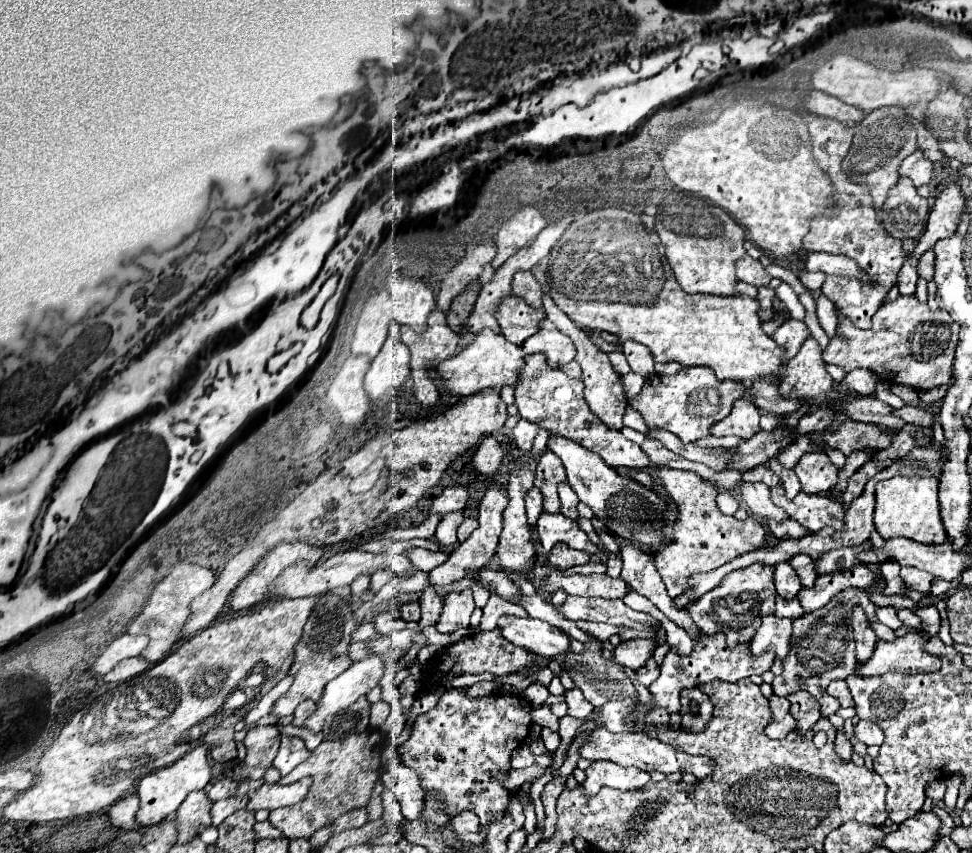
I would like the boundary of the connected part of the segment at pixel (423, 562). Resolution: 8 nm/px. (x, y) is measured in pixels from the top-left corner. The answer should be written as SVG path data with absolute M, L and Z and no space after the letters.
M411 548L409 560L411 560L417 568L421 568L423 572L429 572L429 570L433 570L435 566L441 566L441 564L447 560L449 554L451 554L451 552L445 552L445 550L431 552L431 550L425 550L425 548Z

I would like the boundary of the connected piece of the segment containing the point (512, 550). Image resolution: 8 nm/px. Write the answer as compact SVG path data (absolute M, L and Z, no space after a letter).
M517 470L509 476L509 506L503 512L503 532L497 546L505 570L527 572L535 558L531 528L525 516L525 494L533 486L533 472Z

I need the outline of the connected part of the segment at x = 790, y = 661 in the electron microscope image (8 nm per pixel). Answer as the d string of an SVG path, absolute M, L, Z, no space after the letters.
M877 576L877 584L873 588L847 588L841 592L841 596L835 596L833 602L825 604L817 612L811 612L803 618L793 620L793 636L791 636L791 650L787 658L783 660L783 672L775 676L773 680L773 692L777 696L789 696L789 692L801 690L801 682L805 678L817 676L821 680L821 688L825 690L831 680L845 680L849 674L853 674L857 666L857 654L855 654L855 636L853 636L853 624L851 614L855 606L861 606L867 614L867 620L877 620L877 604L871 602L871 592L883 594L887 586L887 580L883 576Z

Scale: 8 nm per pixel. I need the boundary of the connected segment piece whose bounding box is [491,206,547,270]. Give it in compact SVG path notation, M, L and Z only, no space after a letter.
M525 206L519 212L515 212L513 218L509 222L505 222L495 236L497 256L493 258L491 266L497 270L507 258L511 258L515 252L519 252L531 240L535 240L535 236L545 226L547 226L547 220L533 206Z

